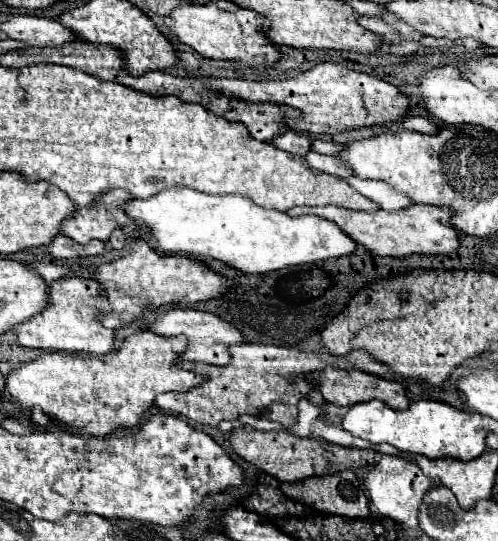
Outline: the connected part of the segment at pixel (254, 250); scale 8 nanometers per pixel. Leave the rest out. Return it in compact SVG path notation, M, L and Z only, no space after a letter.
M172 187L166 189L150 199L132 199L124 205L124 211L132 219L142 219L148 229L154 233L158 247L164 253L182 253L192 257L214 257L220 259L240 271L246 273L270 273L294 265L304 263L318 263L326 259L336 259L344 255L352 255L356 249L356 243L332 221L316 217L316 215L302 215L302 217L290 217L284 211L278 209L264 209L256 205L246 195L210 195L200 193L188 187Z

